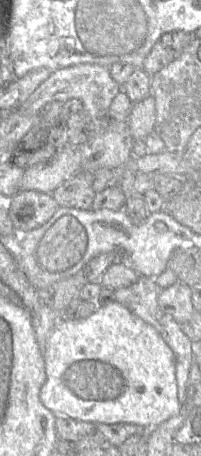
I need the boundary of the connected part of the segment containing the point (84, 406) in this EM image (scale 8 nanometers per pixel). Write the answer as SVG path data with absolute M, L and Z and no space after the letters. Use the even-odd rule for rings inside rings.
M116 300L101 307L101 309L84 319L65 320L59 318L47 339L43 356L45 361L46 381L41 388L40 399L45 407L54 414L63 413L73 419L94 424L130 423L147 428L155 428L169 418L178 415L180 412L181 403L178 399L176 362L173 351L153 326L134 315L129 309L118 303Z

